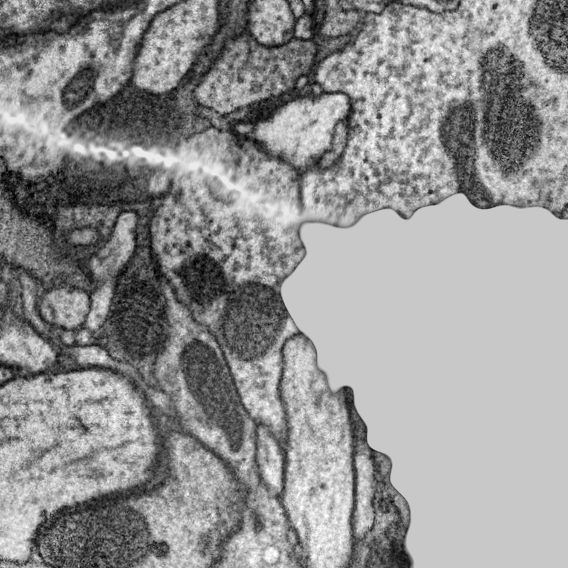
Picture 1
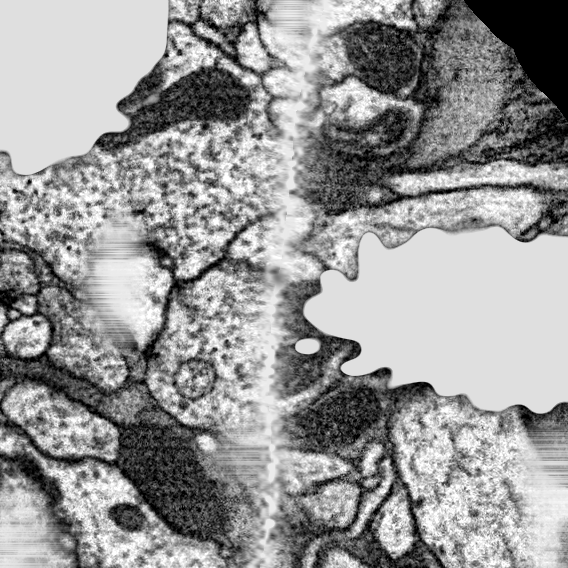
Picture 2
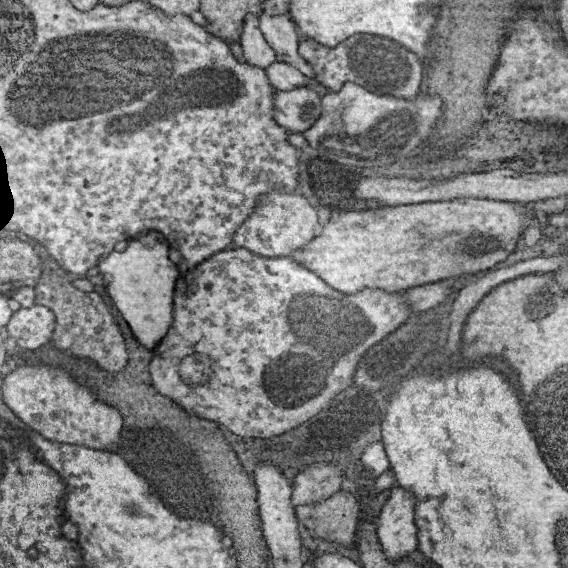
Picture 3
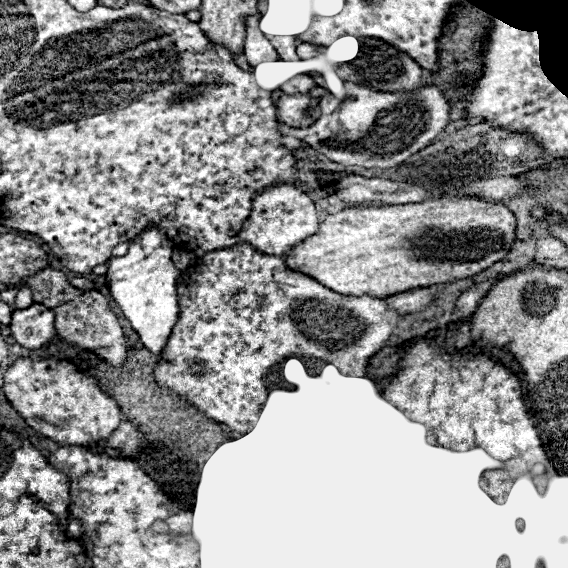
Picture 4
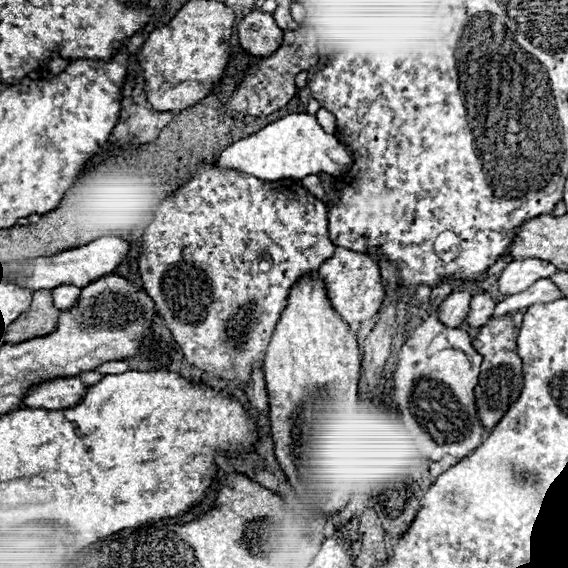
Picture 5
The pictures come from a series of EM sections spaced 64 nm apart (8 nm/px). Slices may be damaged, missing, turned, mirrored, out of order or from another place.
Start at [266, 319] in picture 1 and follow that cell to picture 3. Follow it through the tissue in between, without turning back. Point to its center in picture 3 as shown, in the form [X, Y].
[283, 344]

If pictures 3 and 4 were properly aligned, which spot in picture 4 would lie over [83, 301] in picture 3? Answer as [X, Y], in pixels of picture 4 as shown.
[83, 301]

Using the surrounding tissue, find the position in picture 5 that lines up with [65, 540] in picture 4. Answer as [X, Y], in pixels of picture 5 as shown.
[42, 49]

